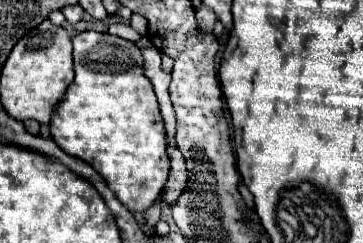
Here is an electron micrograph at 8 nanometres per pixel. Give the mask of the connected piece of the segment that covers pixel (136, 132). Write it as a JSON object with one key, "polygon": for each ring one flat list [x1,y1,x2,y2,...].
{"polygon":[[85,31,73,37,73,63,75,79,51,117,51,137,67,155,91,163,131,213,145,213,159,199,169,179,169,155,159,103,153,85,143,71,141,49,133,41,117,35]]}

